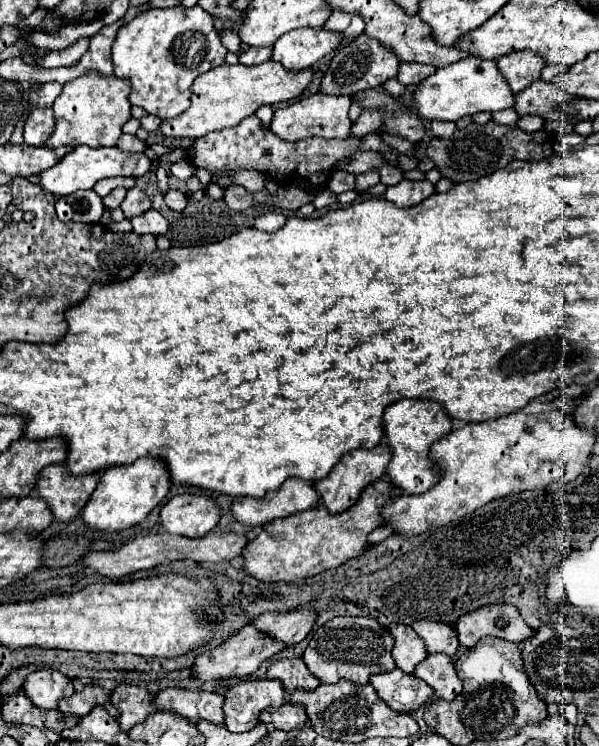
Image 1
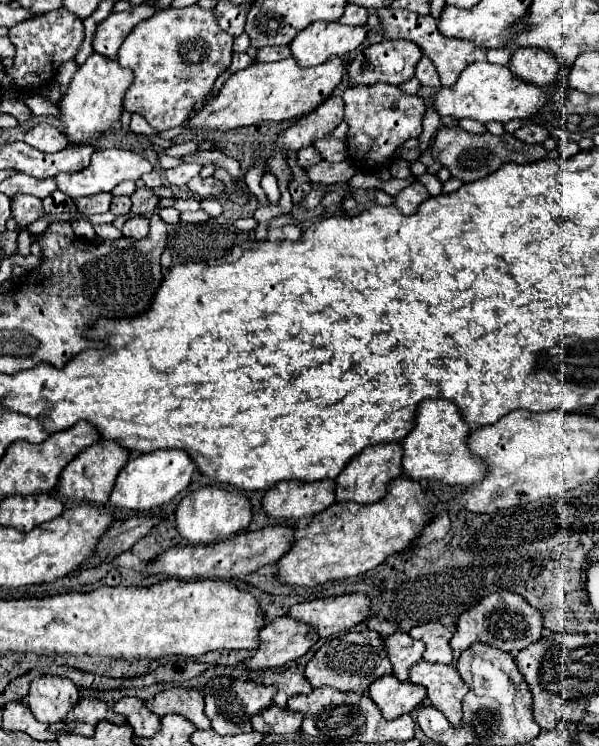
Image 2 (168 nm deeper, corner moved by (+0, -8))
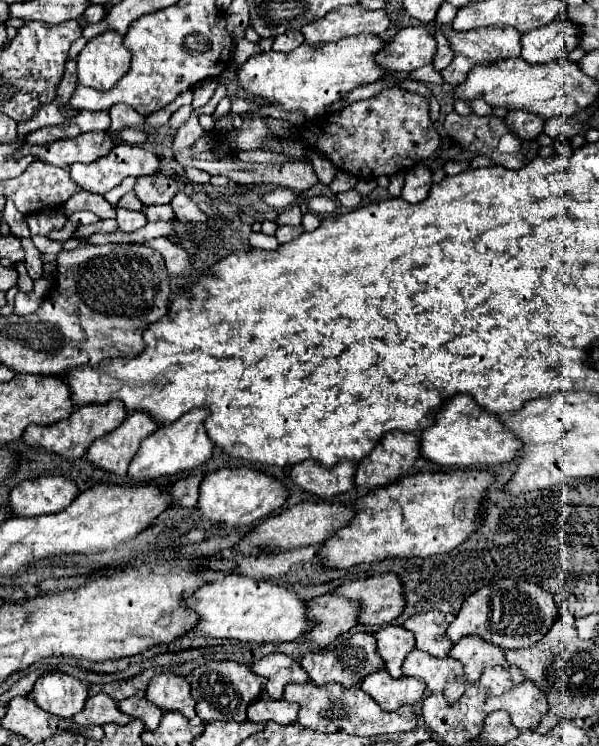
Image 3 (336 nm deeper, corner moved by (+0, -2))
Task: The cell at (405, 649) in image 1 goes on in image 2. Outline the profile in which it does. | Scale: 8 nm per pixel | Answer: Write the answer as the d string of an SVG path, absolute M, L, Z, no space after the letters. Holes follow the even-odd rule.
M395 633L395 635L387 637L383 647L387 651L391 665L393 665L393 675L399 681L407 681L409 667L415 661L419 661L423 657L423 651L425 651L425 645L421 641L411 639L407 633Z

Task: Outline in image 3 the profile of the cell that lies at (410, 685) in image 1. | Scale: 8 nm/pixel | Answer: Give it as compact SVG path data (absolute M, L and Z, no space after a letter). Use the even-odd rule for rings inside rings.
M385 669L363 679L361 689L369 693L383 711L395 711L403 705L415 705L425 691L425 683L413 677L393 679Z

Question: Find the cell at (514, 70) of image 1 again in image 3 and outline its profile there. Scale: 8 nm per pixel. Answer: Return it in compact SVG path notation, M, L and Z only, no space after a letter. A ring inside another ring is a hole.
M557 17L549 25L533 29L521 37L521 57L531 65L553 63L577 47L577 35L579 31L575 31L575 25L571 21Z

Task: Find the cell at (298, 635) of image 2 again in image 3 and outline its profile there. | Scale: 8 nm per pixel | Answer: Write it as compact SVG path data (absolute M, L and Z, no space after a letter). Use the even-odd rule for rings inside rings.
M321 595L307 601L307 619L311 619L311 631L303 635L305 643L317 643L319 647L329 645L337 635L357 625L357 605L339 595Z

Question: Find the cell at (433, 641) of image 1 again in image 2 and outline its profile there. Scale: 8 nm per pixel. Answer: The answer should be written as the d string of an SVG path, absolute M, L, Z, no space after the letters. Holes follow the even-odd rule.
M431 621L431 623L423 623L417 625L409 631L409 635L413 639L419 639L425 643L425 653L423 659L429 663L451 663L453 659L453 651L449 647L449 639L453 635L453 631L445 625L441 625L439 621Z

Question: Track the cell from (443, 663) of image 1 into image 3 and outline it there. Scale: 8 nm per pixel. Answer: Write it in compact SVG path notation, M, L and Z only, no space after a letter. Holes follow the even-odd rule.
M419 649L411 651L403 663L405 677L419 677L427 683L431 693L441 693L452 705L466 689L466 676L463 665L453 657L431 657Z

